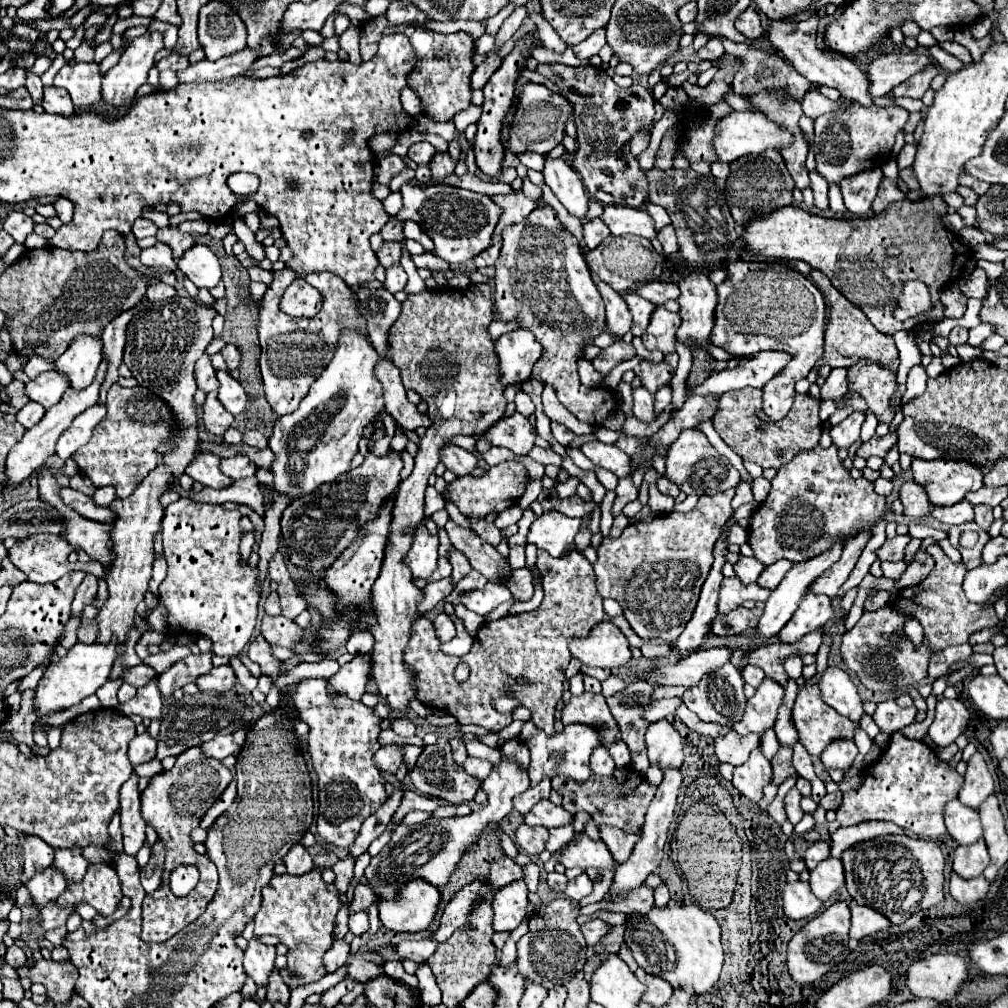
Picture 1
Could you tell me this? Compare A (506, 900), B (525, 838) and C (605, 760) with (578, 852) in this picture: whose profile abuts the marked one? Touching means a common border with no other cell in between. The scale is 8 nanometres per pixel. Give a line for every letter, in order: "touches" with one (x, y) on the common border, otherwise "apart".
A: apart
B: apart
C: apart

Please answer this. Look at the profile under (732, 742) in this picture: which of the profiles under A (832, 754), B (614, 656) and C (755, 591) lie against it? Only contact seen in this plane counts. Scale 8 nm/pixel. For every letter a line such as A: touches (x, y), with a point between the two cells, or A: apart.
A: apart
B: apart
C: apart

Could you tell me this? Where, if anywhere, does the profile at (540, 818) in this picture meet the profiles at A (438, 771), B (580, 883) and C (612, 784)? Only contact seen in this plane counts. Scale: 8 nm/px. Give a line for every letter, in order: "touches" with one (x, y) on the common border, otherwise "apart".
A: apart
B: apart
C: touches (567, 810)

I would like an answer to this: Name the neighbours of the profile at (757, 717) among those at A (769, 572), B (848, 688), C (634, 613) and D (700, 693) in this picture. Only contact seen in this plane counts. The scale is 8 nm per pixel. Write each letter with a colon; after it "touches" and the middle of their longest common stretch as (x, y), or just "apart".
A: apart
B: apart
C: apart
D: touches (742, 713)

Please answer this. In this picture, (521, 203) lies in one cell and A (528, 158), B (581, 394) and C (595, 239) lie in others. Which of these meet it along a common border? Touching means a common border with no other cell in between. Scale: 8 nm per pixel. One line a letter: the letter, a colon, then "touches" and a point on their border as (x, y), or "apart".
A: apart
B: touches (517, 222)
C: apart

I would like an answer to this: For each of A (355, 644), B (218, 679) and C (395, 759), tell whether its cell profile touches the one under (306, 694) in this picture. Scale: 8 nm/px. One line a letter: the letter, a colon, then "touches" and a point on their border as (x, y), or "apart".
A: apart
B: apart
C: touches (375, 763)

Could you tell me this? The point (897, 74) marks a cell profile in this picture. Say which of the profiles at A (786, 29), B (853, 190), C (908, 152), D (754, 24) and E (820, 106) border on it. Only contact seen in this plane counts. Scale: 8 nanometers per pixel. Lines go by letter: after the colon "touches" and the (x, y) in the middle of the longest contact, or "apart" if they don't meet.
A: touches (868, 86)
B: apart
C: apart
D: apart
E: apart

